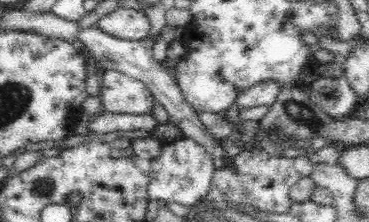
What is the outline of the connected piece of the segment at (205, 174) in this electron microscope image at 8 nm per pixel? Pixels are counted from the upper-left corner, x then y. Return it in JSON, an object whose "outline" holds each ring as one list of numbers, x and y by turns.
{"outline":[[189,139,163,141,159,155,150,159,151,179,147,185,145,199,156,199,162,204,170,201,190,206,206,196,211,185,212,175,216,170,213,156,207,152,205,145]]}

